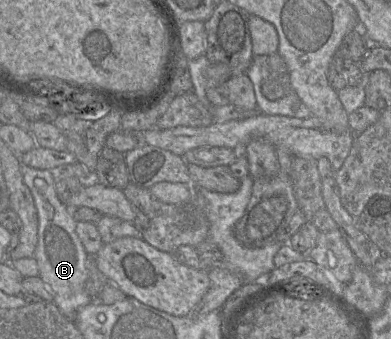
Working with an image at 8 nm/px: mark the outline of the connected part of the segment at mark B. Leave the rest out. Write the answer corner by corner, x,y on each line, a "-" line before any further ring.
22,164
21,174
24,184
31,192
38,215
38,240
33,257
38,264
39,277
53,294
53,303
59,311
74,322
78,310
93,301
86,291
88,253
76,234
76,220
72,210
56,194
50,170

